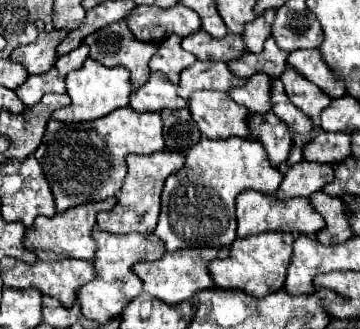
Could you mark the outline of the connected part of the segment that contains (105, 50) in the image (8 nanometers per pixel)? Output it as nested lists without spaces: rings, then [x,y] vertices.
[[[114,22],[82,40],[90,48],[90,58],[102,62],[104,66],[124,66],[130,70],[130,80],[134,88],[146,84],[150,76],[148,60],[154,56],[156,44],[138,42],[128,30],[126,22]]]

